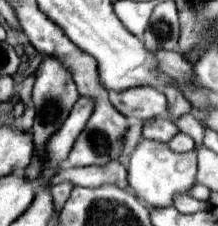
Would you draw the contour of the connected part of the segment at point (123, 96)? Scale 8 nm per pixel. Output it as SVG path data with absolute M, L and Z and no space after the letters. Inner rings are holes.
M136 86L124 92L110 92L110 102L126 118L138 118L138 120L164 116L168 110L168 100L164 92L152 86Z

